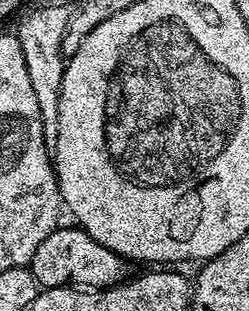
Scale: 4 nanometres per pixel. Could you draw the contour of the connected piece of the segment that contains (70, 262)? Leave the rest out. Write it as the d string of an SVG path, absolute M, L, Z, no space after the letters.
M72 226L66 227L65 230L52 230L50 236L46 236L42 244L38 244L38 252L34 252L30 269L41 287L74 286L103 290L106 286L115 286L116 283L125 281L125 259L110 248L98 244L98 240L94 240L85 230Z

